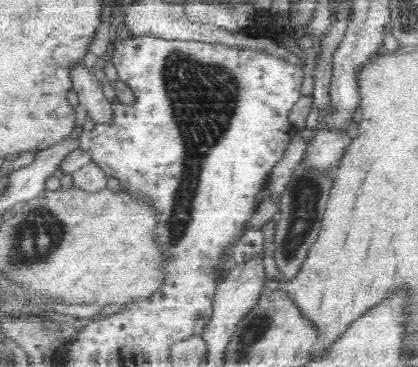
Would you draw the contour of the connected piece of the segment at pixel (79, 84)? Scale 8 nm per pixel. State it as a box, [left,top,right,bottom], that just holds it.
[73,66,115,126]

